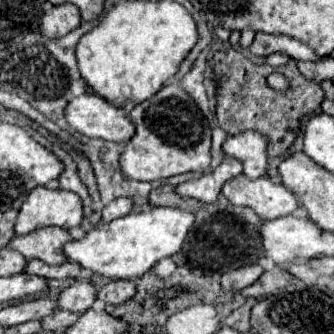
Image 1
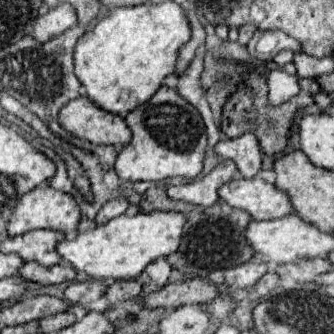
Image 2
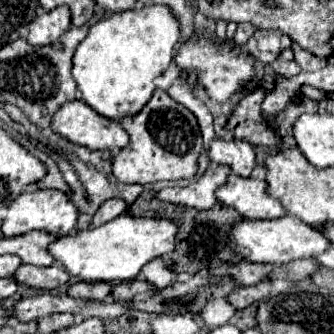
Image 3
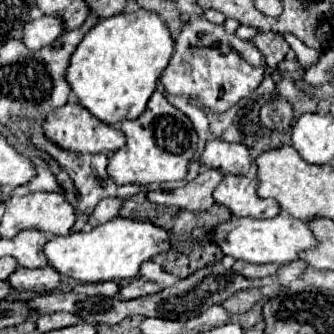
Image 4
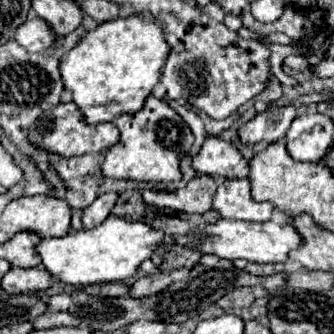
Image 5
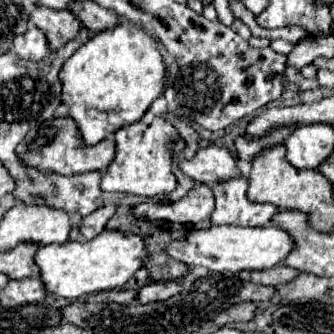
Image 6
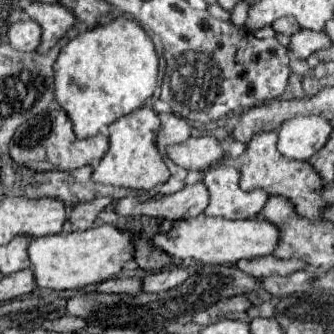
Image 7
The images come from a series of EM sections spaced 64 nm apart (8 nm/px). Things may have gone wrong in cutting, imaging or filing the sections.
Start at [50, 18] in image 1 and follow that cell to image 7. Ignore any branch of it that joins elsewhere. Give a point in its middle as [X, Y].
[25, 36]

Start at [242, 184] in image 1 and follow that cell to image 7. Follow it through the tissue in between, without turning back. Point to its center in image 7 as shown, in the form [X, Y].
[226, 200]

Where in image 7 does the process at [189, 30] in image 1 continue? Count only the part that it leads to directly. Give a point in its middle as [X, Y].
[110, 71]

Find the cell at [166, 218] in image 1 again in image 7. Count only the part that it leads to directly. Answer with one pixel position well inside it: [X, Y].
[60, 262]

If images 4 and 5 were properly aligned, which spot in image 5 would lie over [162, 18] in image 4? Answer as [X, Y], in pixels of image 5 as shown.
[161, 20]

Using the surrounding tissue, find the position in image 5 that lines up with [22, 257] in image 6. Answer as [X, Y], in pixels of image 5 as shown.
[18, 249]

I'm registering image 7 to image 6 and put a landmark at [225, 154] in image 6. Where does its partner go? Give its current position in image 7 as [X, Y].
[223, 145]

